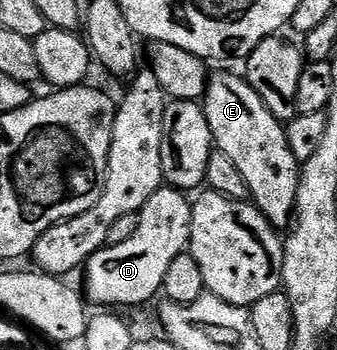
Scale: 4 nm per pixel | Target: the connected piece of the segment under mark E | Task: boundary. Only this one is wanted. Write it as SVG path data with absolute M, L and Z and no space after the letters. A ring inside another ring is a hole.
M211 73L204 109L215 147L229 156L240 176L244 176L253 205L274 227L289 227L294 221L300 163L292 156L292 148L288 148L285 125L268 112L268 104L256 96L256 88L249 86L241 73Z

